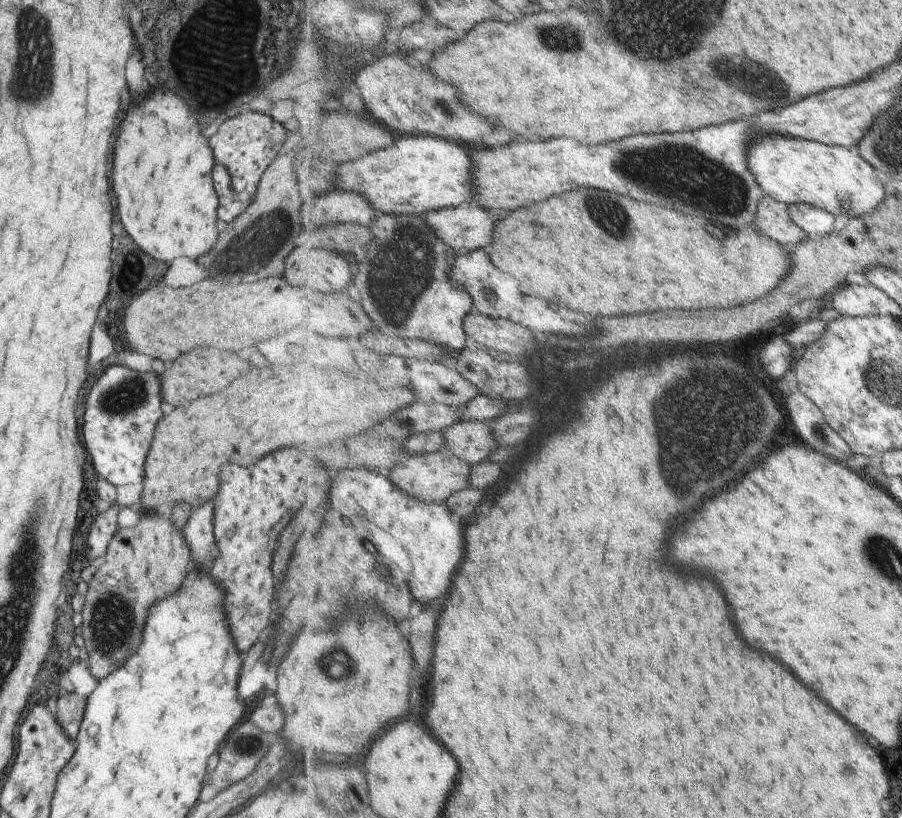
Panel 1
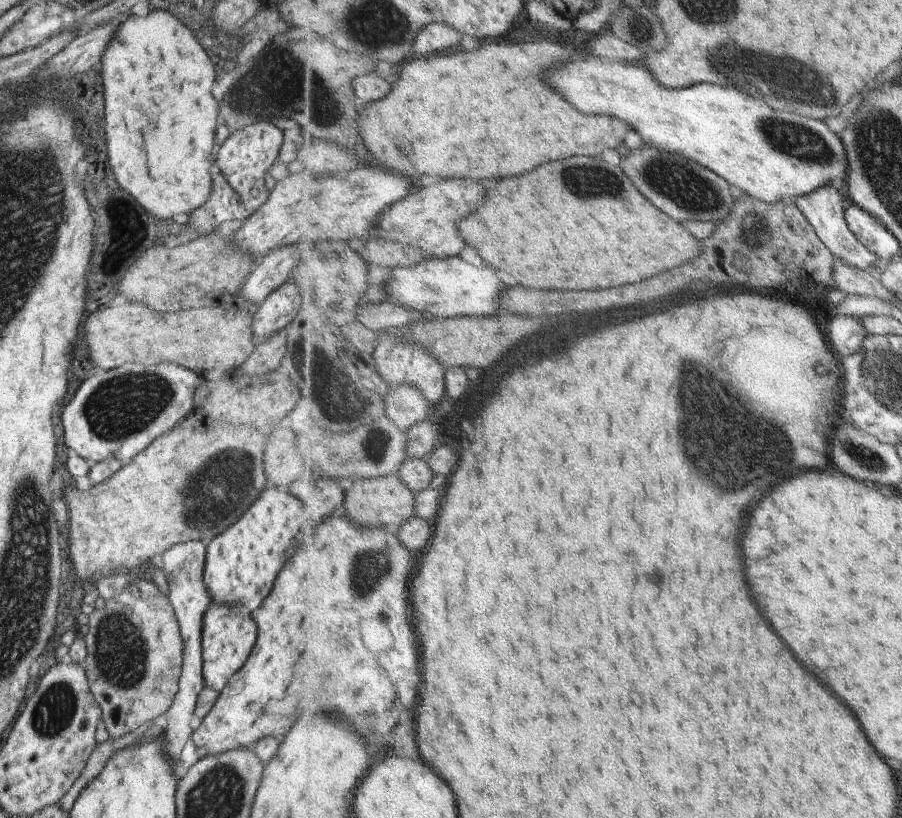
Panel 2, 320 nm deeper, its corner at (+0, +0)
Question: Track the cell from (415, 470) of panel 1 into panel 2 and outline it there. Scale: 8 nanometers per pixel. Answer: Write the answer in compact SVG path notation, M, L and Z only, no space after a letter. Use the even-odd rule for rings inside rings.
M398 475L350 482L343 488L343 494L346 496L344 500L346 516L365 529L393 529L414 516L416 494L402 483Z

